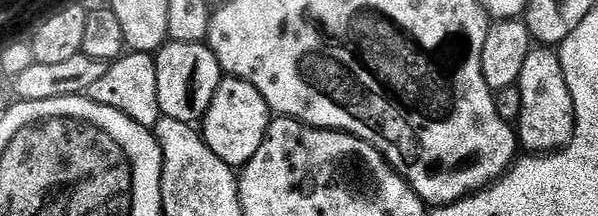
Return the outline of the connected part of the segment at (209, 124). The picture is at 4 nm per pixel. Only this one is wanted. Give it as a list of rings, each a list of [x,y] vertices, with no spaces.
[[[221,77],[218,92],[202,119],[204,142],[227,166],[242,168],[262,148],[262,140],[268,131],[270,111],[262,92],[241,78]]]

